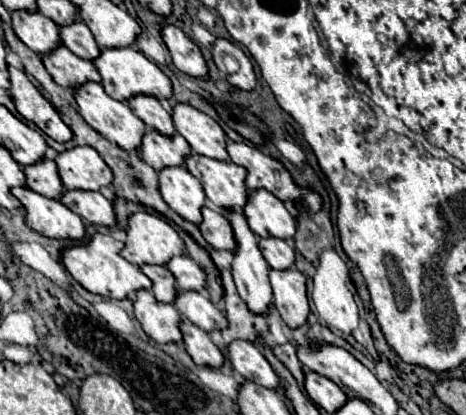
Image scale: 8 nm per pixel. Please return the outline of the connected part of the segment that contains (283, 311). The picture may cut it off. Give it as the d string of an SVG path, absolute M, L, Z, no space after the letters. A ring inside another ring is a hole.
M296 268L270 270L270 282L274 290L274 306L282 320L290 328L300 328L306 324L310 306L306 296L306 276Z

